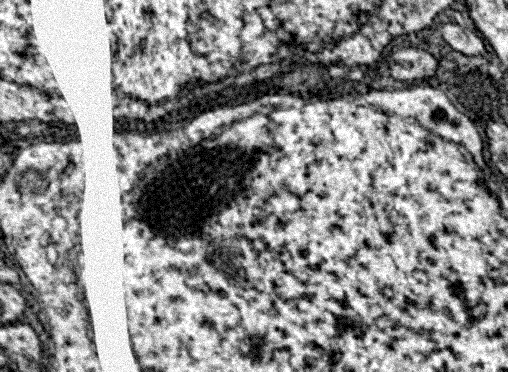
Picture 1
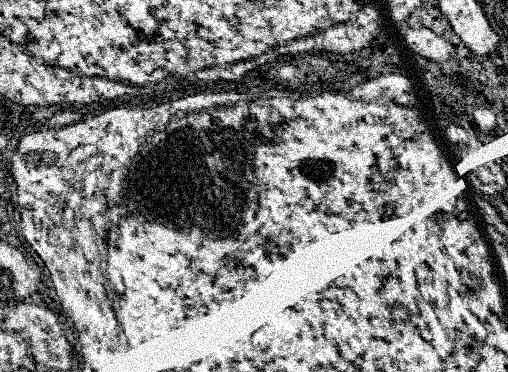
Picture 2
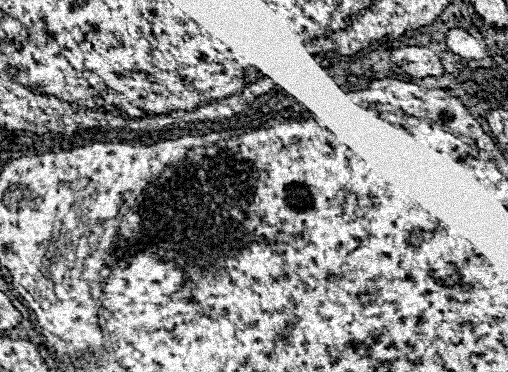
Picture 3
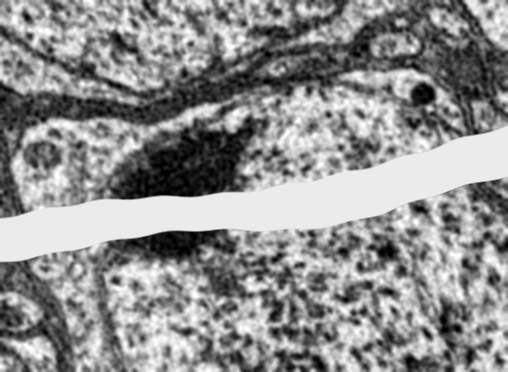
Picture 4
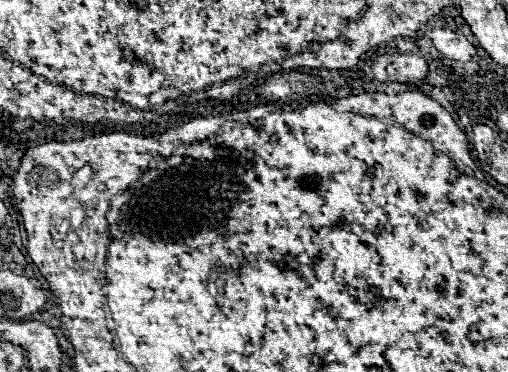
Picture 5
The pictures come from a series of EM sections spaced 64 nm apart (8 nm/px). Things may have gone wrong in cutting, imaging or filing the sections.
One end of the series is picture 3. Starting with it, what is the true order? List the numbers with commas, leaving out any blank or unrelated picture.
3, 2, 5, 4, 1

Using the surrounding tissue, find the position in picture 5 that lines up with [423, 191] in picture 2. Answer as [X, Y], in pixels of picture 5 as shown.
[409, 201]

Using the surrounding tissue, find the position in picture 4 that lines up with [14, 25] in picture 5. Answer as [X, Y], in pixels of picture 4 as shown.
[10, 2]

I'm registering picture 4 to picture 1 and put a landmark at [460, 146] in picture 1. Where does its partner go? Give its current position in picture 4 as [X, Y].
[445, 122]

